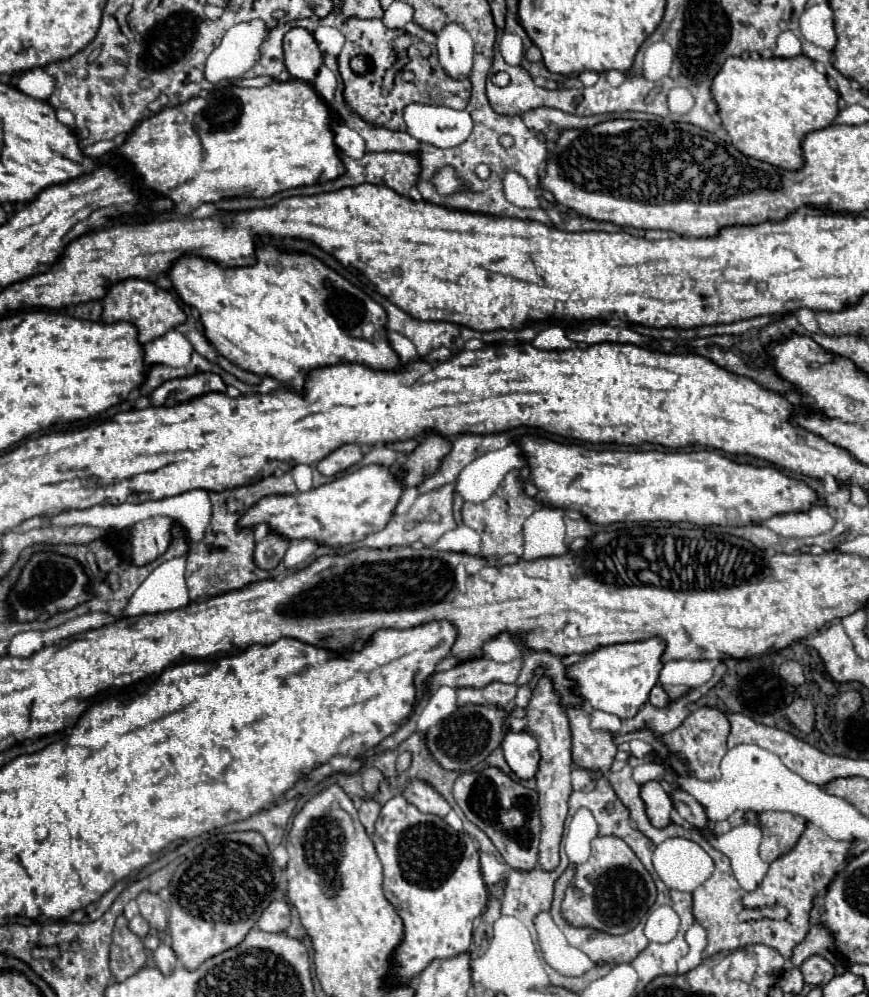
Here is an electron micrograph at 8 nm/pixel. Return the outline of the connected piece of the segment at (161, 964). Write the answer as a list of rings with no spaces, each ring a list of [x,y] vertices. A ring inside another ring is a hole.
[[[161,944],[161,946],[153,952],[153,962],[155,962],[157,968],[167,976],[167,974],[171,974],[173,968],[177,966],[177,956],[175,956],[175,952],[171,950],[171,946]]]

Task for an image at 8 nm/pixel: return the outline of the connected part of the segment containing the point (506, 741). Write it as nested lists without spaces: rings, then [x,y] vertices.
[[[507,730],[505,732],[505,738],[501,742],[503,746],[503,752],[505,752],[505,760],[507,764],[511,766],[511,770],[527,780],[527,778],[533,778],[535,772],[537,772],[537,740],[527,732],[527,730],[521,730],[521,732],[515,732],[515,730]]]

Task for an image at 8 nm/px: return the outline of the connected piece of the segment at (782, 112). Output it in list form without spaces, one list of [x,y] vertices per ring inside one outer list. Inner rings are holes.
[[[749,56],[747,60],[743,60],[743,58],[727,58],[725,66],[719,70],[719,74],[717,74],[715,80],[713,80],[711,92],[713,92],[713,98],[715,98],[717,104],[719,104],[719,116],[721,116],[721,120],[723,120],[723,128],[729,132],[733,146],[737,146],[737,150],[741,150],[743,154],[747,154],[747,156],[751,156],[751,158],[757,158],[757,160],[761,160],[761,162],[769,162],[769,164],[773,164],[773,166],[777,166],[777,168],[783,168],[783,170],[799,170],[799,168],[803,166],[803,148],[801,148],[801,144],[803,144],[805,134],[831,126],[831,124],[835,122],[835,118],[837,118],[837,112],[839,112],[839,108],[837,108],[839,94],[829,86],[827,76],[821,74],[821,72],[815,68],[815,62],[813,62],[811,58],[807,58],[807,56],[797,56],[797,58],[769,58],[769,60],[765,60],[765,58],[761,58],[761,56]]]

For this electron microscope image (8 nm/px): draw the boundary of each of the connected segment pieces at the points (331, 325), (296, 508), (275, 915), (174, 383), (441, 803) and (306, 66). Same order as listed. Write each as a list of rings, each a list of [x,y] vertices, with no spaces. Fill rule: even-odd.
[[[257,246],[257,264],[247,268],[225,268],[213,260],[199,256],[181,256],[169,270],[181,300],[199,310],[205,336],[235,366],[259,376],[271,376],[283,386],[303,394],[305,380],[311,370],[335,366],[343,362],[357,362],[373,370],[399,370],[401,360],[387,340],[387,314],[363,290],[327,268],[319,258],[309,254],[285,254],[273,246]]]
[[[371,464],[343,474],[341,478],[309,492],[265,496],[255,506],[251,506],[237,524],[239,528],[255,528],[257,524],[267,524],[271,532],[287,540],[313,540],[317,544],[337,548],[355,544],[367,534],[383,530],[393,516],[401,494],[403,486],[395,480],[395,474],[389,468]]]
[[[275,900],[265,908],[261,918],[257,920],[257,928],[263,932],[283,932],[289,926],[289,922],[291,916],[289,916],[287,902]]]
[[[195,374],[187,378],[175,378],[163,382],[149,398],[153,406],[177,406],[181,402],[189,402],[201,394],[209,392],[225,392],[227,386],[217,374]]]
[[[409,780],[401,794],[405,796],[407,802],[417,806],[421,812],[429,812],[429,814],[443,818],[451,810],[447,800],[439,792],[435,792],[429,784],[425,784],[421,780]]]
[[[291,28],[283,38],[285,68],[297,80],[311,82],[323,64],[323,54],[311,32],[305,28]]]

